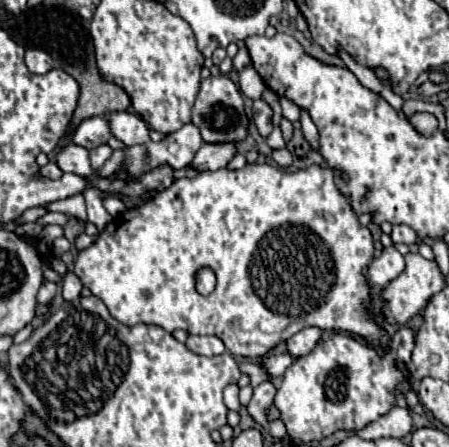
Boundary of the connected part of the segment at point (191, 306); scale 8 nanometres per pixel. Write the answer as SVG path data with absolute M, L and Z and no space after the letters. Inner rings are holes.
M253 163L253 165L245 165L243 169L237 169L237 171L227 171L227 169L203 171L193 179L189 179L189 177L179 179L169 189L159 191L147 203L127 209L125 213L117 215L99 233L99 239L95 239L95 243L91 247L83 249L77 255L73 271L81 279L81 283L85 287L89 287L91 293L105 303L111 317L115 317L123 325L155 323L155 325L161 325L169 333L173 333L175 329L183 329L189 335L215 335L225 343L225 347L231 355L259 359L269 349L273 349L277 343L283 343L285 339L289 339L291 335L295 335L297 331L301 331L305 327L319 327L321 331L347 331L347 333L361 335L363 339L367 339L371 343L381 343L383 347L387 347L387 343L389 343L387 333L381 331L379 323L367 311L367 305L371 301L371 289L369 289L363 273L365 273L369 261L373 259L373 235L367 227L361 227L361 223L355 215L355 209L351 207L351 199L347 199L347 195L343 195L339 191L335 177L341 177L341 175L343 175L343 171L339 171L339 169L319 167L319 165L290 173L277 166ZM205 267L209 267L217 275L217 289L207 297L199 295L195 289L195 275L197 275L197 271L201 271Z

